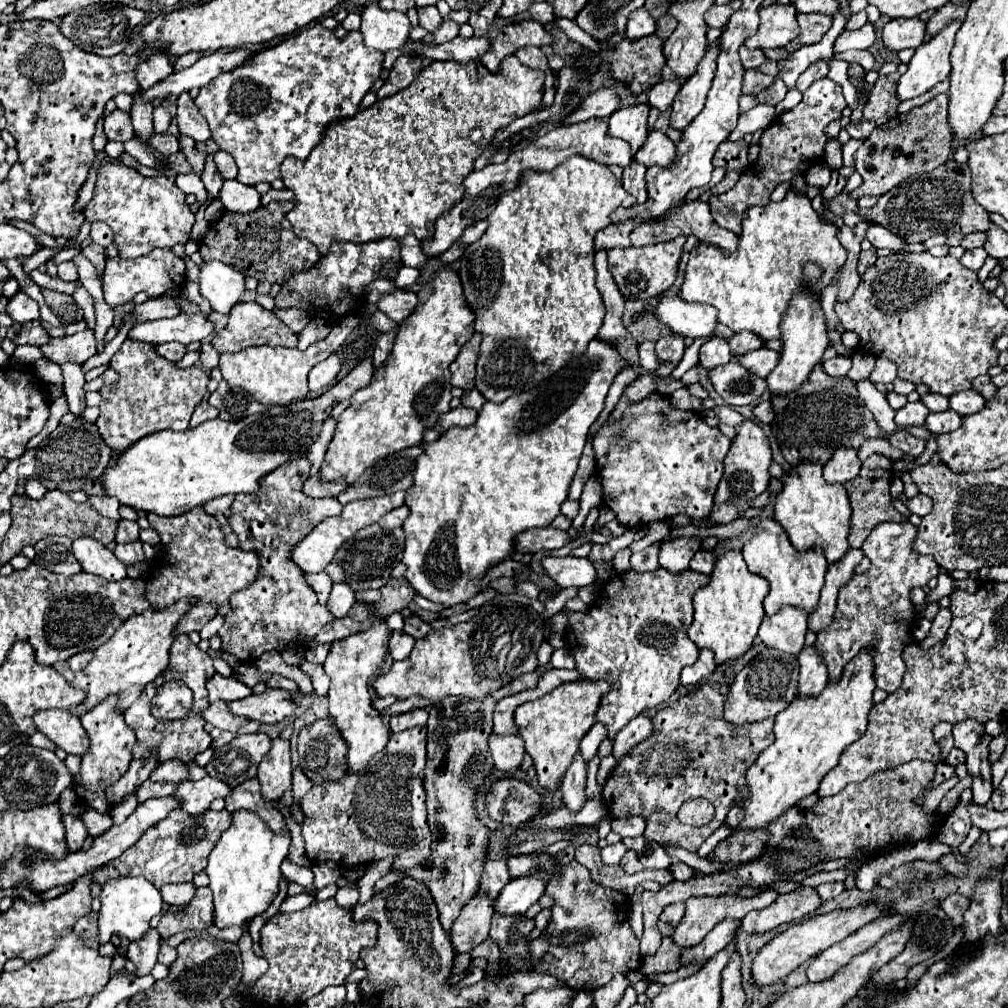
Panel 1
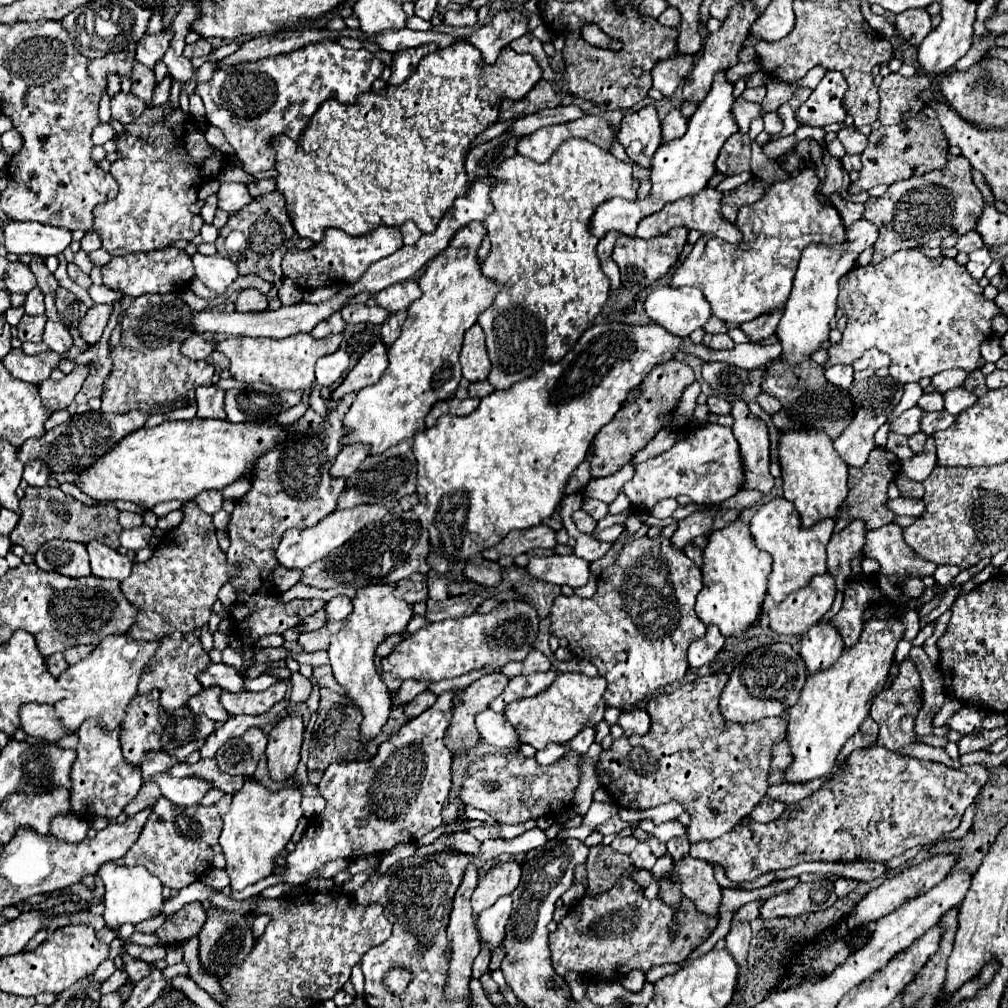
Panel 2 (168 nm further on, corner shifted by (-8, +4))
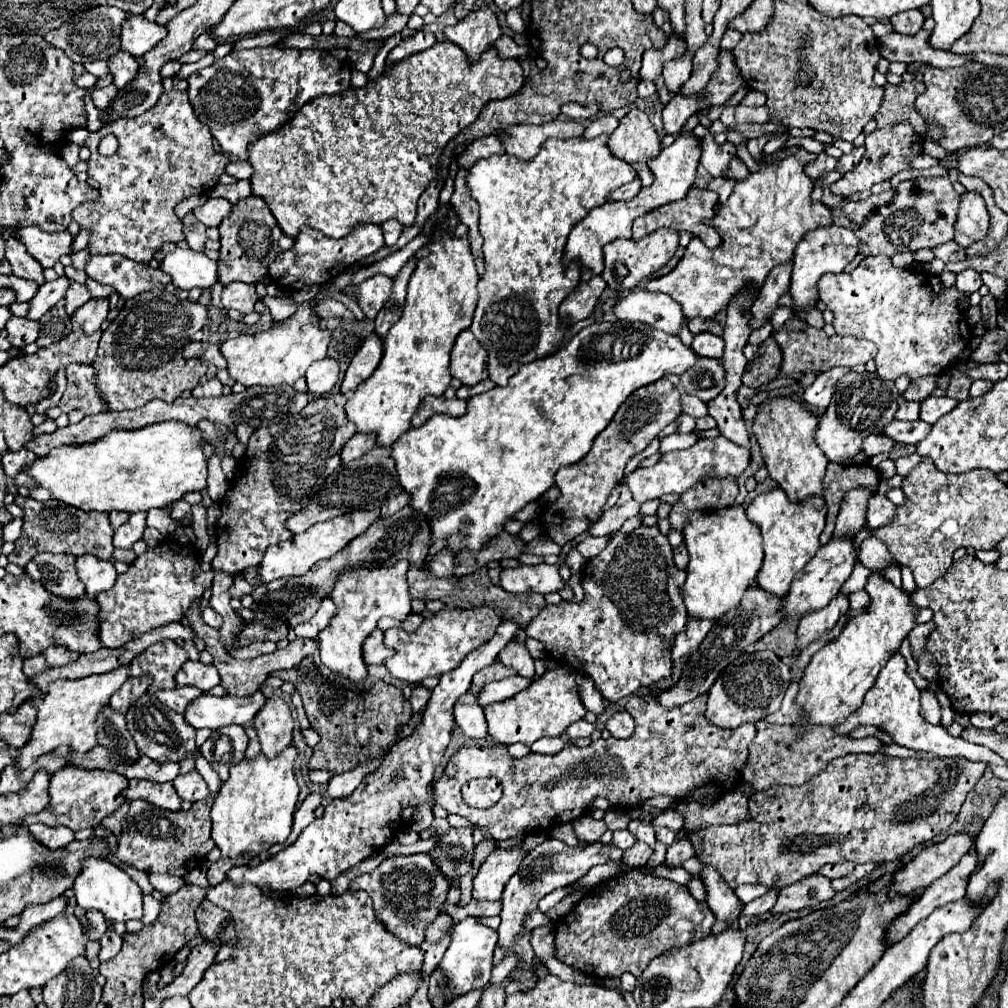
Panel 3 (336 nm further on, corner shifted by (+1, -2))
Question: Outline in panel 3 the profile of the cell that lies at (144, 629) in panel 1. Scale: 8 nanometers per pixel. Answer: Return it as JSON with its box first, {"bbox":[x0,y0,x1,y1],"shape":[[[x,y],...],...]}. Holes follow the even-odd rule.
{"bbox":[19,666,129,768],"shape":[[[129,666],[115,668],[105,674],[93,674],[77,680],[55,680],[49,684],[47,694],[39,706],[37,724],[33,728],[33,734],[29,742],[21,748],[19,766],[29,768],[33,760],[37,760],[43,754],[49,754],[51,750],[59,746],[69,746],[75,752],[89,752],[97,746],[97,716],[99,712],[109,704],[109,698],[129,680]]]}

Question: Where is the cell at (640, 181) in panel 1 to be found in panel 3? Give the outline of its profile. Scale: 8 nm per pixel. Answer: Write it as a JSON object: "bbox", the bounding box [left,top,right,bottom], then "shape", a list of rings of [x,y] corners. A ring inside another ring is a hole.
{"bbox":[609,178,641,200],"shape":[[[635,178],[633,182],[629,182],[629,184],[621,186],[619,190],[615,190],[609,198],[611,200],[631,200],[631,198],[635,198],[639,194],[639,190],[641,190],[641,180]]]}

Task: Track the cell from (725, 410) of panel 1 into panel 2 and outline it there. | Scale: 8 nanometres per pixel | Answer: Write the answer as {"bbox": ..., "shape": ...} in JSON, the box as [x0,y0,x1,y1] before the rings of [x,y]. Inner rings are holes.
{"bbox":[706,396,730,416],"shape":[[[708,396],[706,406],[708,406],[708,410],[710,410],[712,414],[716,414],[716,416],[730,412],[730,402],[726,402],[724,398],[718,398],[718,396]]]}

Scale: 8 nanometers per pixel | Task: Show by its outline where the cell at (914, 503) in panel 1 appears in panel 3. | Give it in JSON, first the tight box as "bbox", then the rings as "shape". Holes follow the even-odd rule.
{"bbox":[867,494,897,528],"shape":[[[875,494],[869,498],[869,510],[867,510],[867,526],[869,528],[881,528],[893,522],[897,506],[887,500],[883,494]]]}

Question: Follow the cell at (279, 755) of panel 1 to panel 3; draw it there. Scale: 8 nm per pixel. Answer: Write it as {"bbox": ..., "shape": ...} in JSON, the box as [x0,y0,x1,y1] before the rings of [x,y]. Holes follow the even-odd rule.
{"bbox":[255,696,293,758],"shape":[[[281,696],[267,698],[267,704],[255,718],[255,730],[261,740],[261,752],[267,758],[277,756],[293,742],[291,710]]]}

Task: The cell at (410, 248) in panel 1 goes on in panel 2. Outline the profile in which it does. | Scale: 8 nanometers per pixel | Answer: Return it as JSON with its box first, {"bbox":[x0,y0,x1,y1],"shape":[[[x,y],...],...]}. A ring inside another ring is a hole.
{"bbox":[400,220,422,244],"shape":[[[406,220],[406,222],[400,226],[400,232],[402,232],[404,244],[414,244],[414,242],[422,236],[422,232],[418,230],[418,226],[416,226],[412,220]]]}

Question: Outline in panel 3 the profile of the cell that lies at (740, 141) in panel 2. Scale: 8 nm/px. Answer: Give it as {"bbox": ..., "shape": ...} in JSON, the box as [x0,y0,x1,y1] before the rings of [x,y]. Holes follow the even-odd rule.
{"bbox":[701,136,737,178],"shape":[[[705,136],[703,138],[703,154],[701,154],[701,164],[705,166],[705,170],[713,176],[713,178],[721,178],[727,168],[731,158],[737,156],[737,146],[731,142],[723,142],[717,144],[713,140],[713,136]]]}

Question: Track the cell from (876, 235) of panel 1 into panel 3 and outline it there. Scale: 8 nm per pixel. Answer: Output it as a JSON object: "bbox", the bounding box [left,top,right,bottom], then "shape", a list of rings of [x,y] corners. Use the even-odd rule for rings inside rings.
{"bbox":[789,224,859,316],"shape":[[[833,224],[829,228],[811,230],[811,234],[807,234],[805,240],[797,244],[795,258],[793,258],[793,274],[791,274],[791,286],[789,286],[789,296],[793,298],[793,304],[789,306],[791,314],[801,316],[811,312],[819,302],[817,282],[821,280],[821,276],[829,272],[833,274],[843,272],[845,266],[851,264],[851,260],[857,256],[857,252],[859,252],[859,238],[849,228],[841,228]]]}

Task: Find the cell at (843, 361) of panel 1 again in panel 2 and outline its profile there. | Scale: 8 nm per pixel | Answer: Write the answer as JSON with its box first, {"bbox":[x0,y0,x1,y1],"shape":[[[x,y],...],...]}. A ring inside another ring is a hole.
{"bbox":[826,364,852,388],"shape":[[[838,364],[838,366],[832,366],[832,368],[828,368],[826,370],[826,380],[830,380],[830,384],[834,384],[834,386],[840,386],[840,388],[848,388],[850,384],[852,384],[852,366],[842,366],[842,364]]]}

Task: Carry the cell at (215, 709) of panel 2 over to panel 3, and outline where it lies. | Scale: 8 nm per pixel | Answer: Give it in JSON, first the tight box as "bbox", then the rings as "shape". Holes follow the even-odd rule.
{"bbox":[157,686,203,714],"shape":[[[185,686],[185,688],[177,688],[177,690],[165,690],[165,692],[157,692],[157,698],[159,702],[163,702],[165,706],[169,706],[171,710],[179,712],[179,714],[185,714],[187,706],[199,698],[203,692],[193,688],[193,686]]]}

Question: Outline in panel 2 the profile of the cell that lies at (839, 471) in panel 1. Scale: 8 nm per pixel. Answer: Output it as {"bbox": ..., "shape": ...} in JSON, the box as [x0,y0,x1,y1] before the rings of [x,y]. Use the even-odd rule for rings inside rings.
{"bbox":[834,376,904,466],"shape":[[[870,376],[862,382],[852,382],[850,386],[850,398],[854,400],[854,420],[852,424],[846,428],[846,432],[842,432],[842,436],[838,436],[838,440],[834,440],[834,448],[840,454],[840,458],[848,464],[848,466],[862,466],[870,454],[870,450],[874,448],[874,434],[876,430],[888,422],[894,406],[900,402],[904,392],[904,384],[894,380],[892,376],[886,378],[878,378],[878,376]]]}

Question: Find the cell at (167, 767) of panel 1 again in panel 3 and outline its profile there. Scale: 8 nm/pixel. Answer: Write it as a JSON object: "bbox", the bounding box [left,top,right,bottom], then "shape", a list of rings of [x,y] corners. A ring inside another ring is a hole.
{"bbox":[173,770,217,800],"shape":[[[191,770],[187,774],[179,774],[173,780],[173,786],[177,790],[177,794],[181,796],[181,800],[203,800],[203,798],[217,798],[215,792],[209,790],[207,782],[203,780],[203,776],[197,770]]]}

